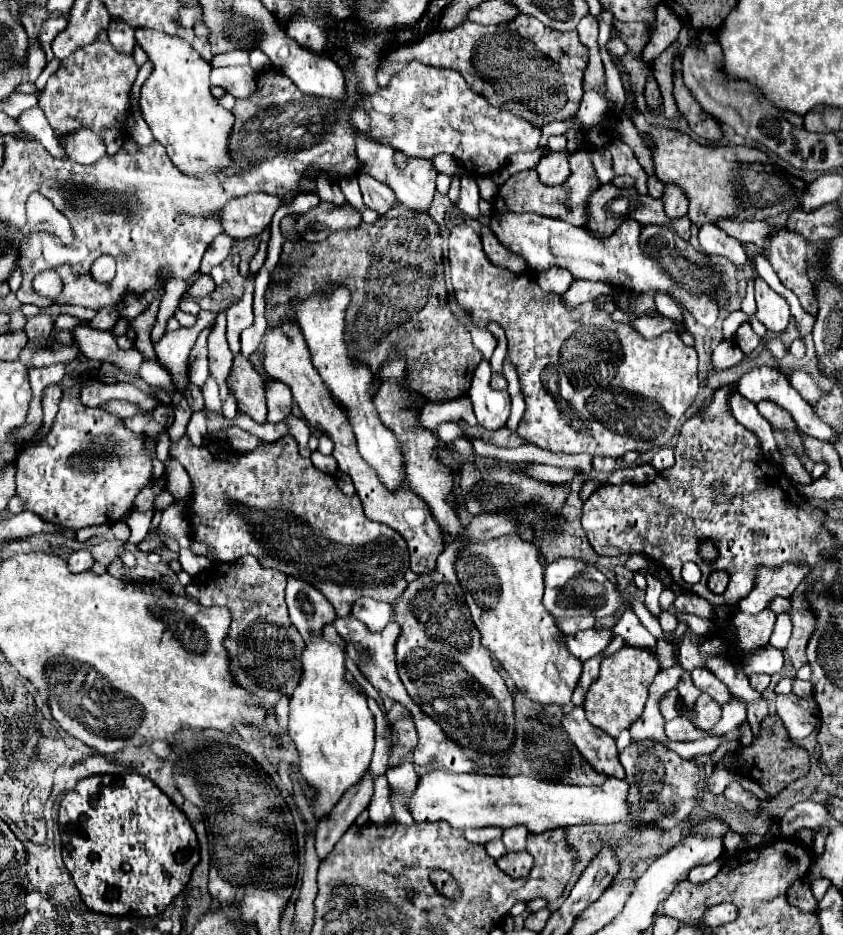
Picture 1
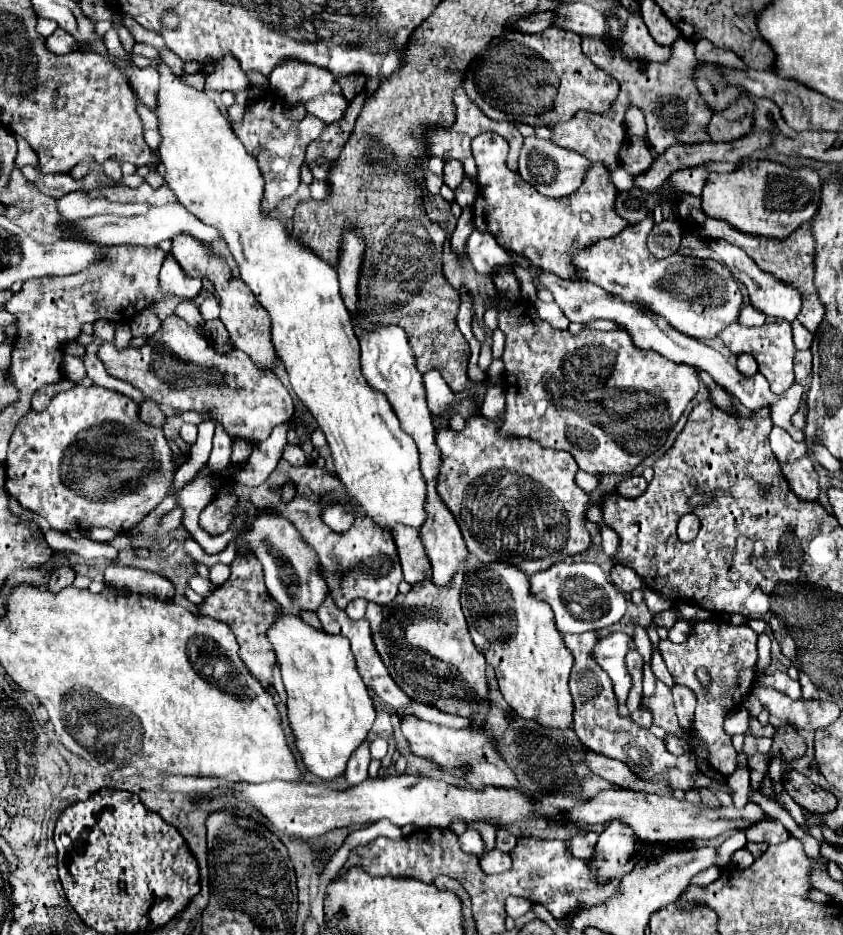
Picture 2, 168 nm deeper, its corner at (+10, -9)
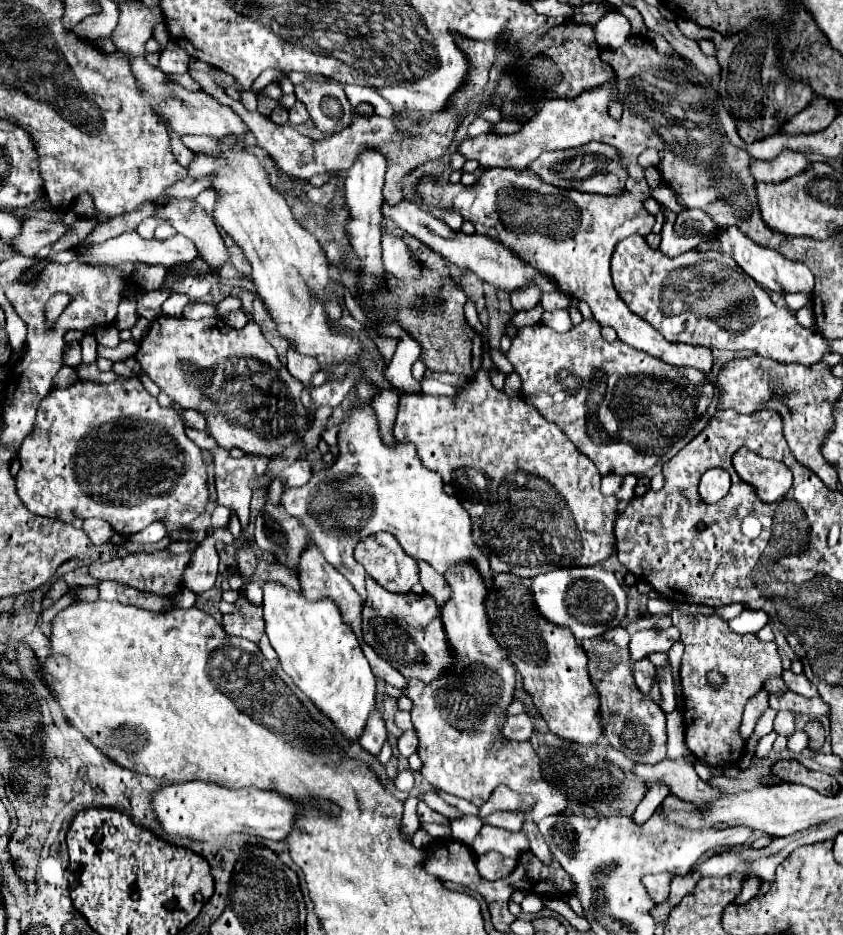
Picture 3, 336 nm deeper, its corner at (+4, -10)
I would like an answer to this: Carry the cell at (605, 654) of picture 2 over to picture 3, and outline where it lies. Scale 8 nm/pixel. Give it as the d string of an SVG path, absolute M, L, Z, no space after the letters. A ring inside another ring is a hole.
M671 625L665 631L659 631L659 629L639 631L631 637L631 657L633 657L633 661L637 661L653 651L667 653L679 637L681 637L681 631L675 625Z

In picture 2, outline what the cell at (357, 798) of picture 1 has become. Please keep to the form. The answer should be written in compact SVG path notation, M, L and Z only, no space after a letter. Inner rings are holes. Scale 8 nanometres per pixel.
M365 742L363 746L359 746L359 750L355 750L355 754L349 758L347 770L345 770L345 782L349 786L361 784L363 780L367 780L367 766L371 762L369 756L369 744Z

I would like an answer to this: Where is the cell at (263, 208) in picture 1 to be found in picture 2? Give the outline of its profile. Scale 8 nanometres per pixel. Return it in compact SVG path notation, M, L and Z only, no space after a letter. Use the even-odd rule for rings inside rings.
M167 204L161 208L151 208L147 214L139 214L139 216L113 216L113 214L105 214L105 216L91 216L91 218L83 218L77 220L75 226L93 242L99 244L143 244L143 246L153 246L159 244L163 240L171 240L177 234L187 234L199 242L207 242L213 244L221 238L221 232L215 230L209 224L199 222L199 218L195 218L191 212L187 212L181 204Z

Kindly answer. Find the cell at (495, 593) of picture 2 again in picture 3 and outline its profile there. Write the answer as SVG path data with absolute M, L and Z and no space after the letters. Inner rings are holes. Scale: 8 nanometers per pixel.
M499 573L487 595L487 613L493 625L493 637L523 675L525 689L531 693L549 729L561 739L595 745L603 737L603 721L599 713L599 693L587 671L587 655L567 627L557 627L539 615L533 603L531 579Z

